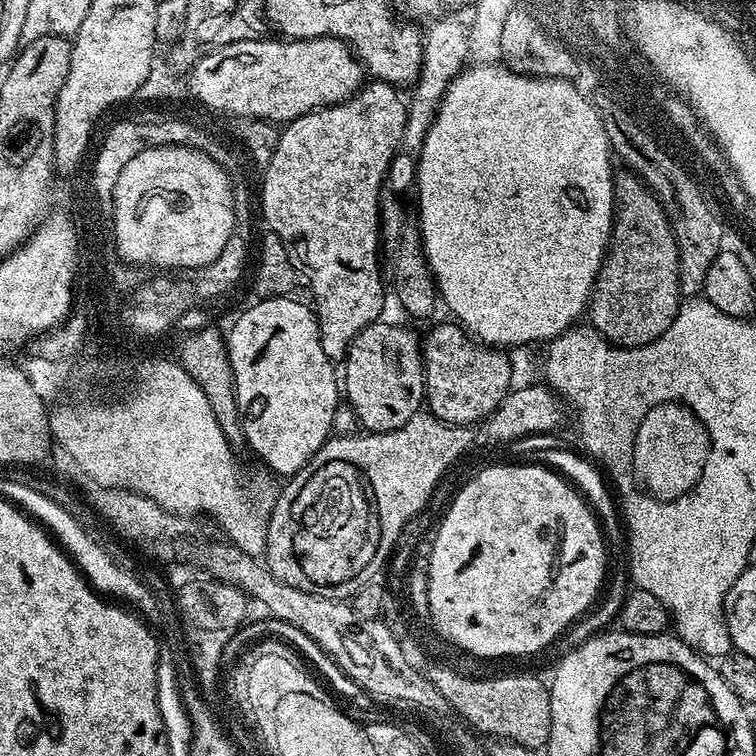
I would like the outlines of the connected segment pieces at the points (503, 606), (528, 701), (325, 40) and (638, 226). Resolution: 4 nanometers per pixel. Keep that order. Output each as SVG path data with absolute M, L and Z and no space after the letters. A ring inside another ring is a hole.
M496 464L493 468L484 468L456 497L440 524L440 529L432 536L433 550L429 555L428 600L431 623L452 645L459 641L465 648L475 652L495 653L499 658L506 656L528 656L531 652L540 652L560 631L567 629L573 622L579 621L593 607L592 599L602 592L600 583L605 583L604 556L606 543L601 523L588 506L580 492L552 468L534 464Z
M448 674L442 675L438 680L441 693L449 702L453 713L461 716L466 723L477 733L485 732L485 737L508 739L510 742L520 743L524 747L543 749L550 738L550 688L536 676L506 676L499 674L495 683L479 684L468 683L468 680L452 678Z
M329 36L312 40L235 40L203 53L191 65L193 87L216 107L248 112L252 120L287 122L316 108L341 104L360 91L366 73L348 45Z
M631 170L617 171L612 186L614 215L612 237L608 240L608 254L600 273L596 275L596 286L586 309L591 327L595 328L609 344L617 348L640 348L658 339L672 324L680 310L680 251L672 233L672 221L662 203L661 197L652 192L647 184Z

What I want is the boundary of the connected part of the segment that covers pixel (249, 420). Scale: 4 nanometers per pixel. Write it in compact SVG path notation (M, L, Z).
M273 296L270 300L257 299L251 306L248 306L239 313L234 330L229 331L228 357L230 366L234 374L236 383L236 401L240 407L240 422L244 430L244 438L247 447L253 448L260 455L260 460L272 472L277 472L283 478L290 478L298 470L302 470L310 462L310 458L316 455L316 452L333 435L334 425L336 423L336 409L342 404L342 388L338 383L338 372L334 369L333 361L326 358L326 350L322 350L320 341L320 322L316 319L315 311L303 304L303 299L289 298L287 296Z

